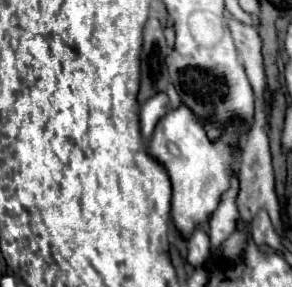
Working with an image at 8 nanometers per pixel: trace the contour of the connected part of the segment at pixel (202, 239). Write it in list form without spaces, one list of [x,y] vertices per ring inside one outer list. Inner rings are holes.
[[[195,230],[191,240],[187,242],[187,262],[193,268],[201,268],[209,256],[209,236],[201,230]]]

